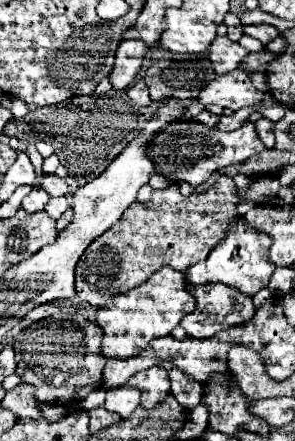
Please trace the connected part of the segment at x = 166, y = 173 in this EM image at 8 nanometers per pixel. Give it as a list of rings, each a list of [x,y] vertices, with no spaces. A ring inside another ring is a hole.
[[[178,119],[174,125],[166,125],[166,129],[162,129],[154,141],[150,141],[150,149],[146,151],[150,153],[150,161],[154,161],[154,173],[174,181],[186,181],[196,187],[208,181],[214,171],[234,163],[244,163],[262,149],[264,145],[254,131],[254,123],[250,121],[236,131],[220,131],[198,121]]]

